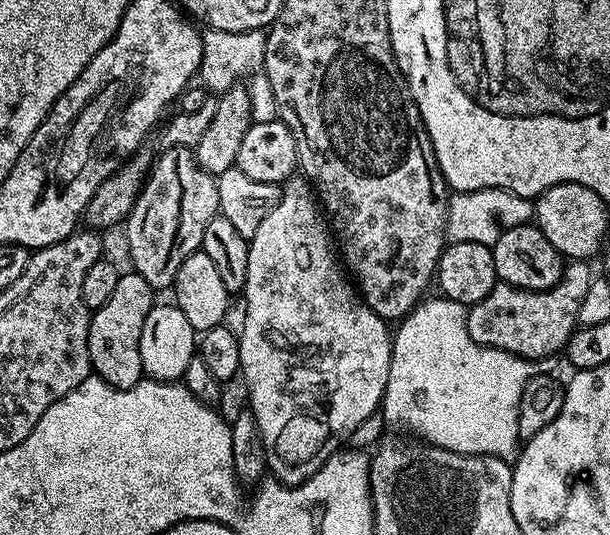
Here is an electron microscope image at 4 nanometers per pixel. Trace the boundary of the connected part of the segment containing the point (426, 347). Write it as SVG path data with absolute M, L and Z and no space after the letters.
M442 296L429 298L420 301L419 305L396 325L399 327L394 327L389 380L385 384L381 413L373 413L361 420L361 424L357 424L349 439L349 446L355 450L363 450L371 445L374 447L384 437L381 416L384 414L395 422L404 422L419 437L416 439L432 446L440 446L445 452L491 454L494 458L514 459L521 446L519 410L521 411L523 406L525 384L539 374L551 374L556 359L549 357L532 360L492 346L477 344L469 336L468 307Z

